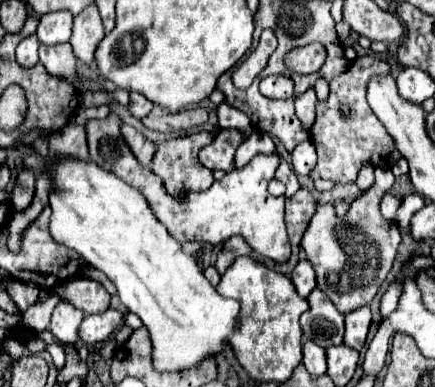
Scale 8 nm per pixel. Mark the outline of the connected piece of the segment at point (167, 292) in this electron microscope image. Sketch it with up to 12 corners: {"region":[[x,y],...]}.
{"region":[[51,165],[51,237],[103,271],[155,371],[223,355],[221,297],[145,197]]}

